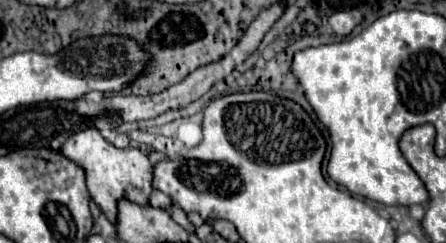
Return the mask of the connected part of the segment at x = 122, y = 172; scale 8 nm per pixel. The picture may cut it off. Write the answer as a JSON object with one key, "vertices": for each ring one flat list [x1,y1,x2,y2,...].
{"vertices":[[90,126,88,130,80,130,74,136,70,136,62,144,60,152,84,170,88,192,110,222,116,222,116,204,122,196,132,202,148,204,148,196,152,192,152,164,148,156,142,154,138,148,120,150,112,146,108,140,104,140,98,128]]}

